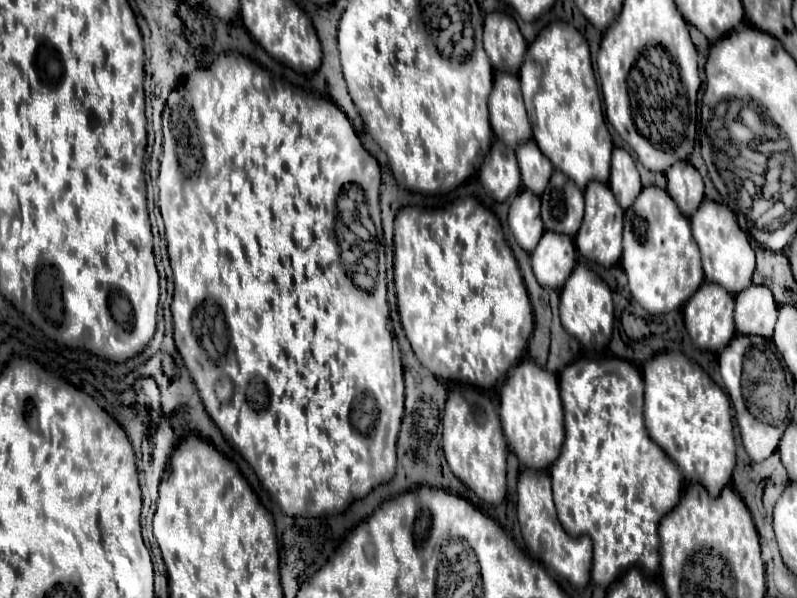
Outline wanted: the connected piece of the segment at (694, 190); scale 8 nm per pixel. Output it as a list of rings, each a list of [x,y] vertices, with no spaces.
[[[675,163],[667,171],[667,193],[685,217],[691,217],[703,201],[703,179],[691,163]]]

